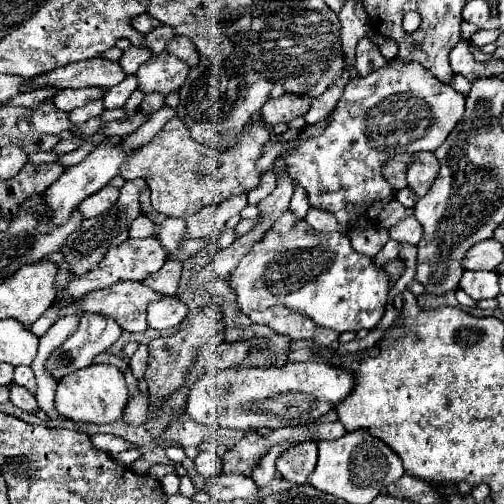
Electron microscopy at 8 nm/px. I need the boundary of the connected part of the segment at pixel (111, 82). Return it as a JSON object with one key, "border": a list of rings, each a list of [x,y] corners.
{"border":[[[94,57],[92,61],[76,61],[74,65],[66,65],[62,69],[54,69],[54,73],[46,73],[44,77],[34,77],[36,85],[54,85],[54,87],[114,87],[118,85],[126,73],[122,71],[118,61],[110,61],[104,57]]]}

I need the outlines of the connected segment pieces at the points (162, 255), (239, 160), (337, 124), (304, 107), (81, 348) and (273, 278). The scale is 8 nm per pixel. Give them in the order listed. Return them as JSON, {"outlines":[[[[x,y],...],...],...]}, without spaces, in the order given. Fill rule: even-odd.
{"outlines":[[[[128,239],[118,247],[112,247],[104,259],[100,261],[100,265],[96,269],[92,269],[90,273],[84,273],[82,277],[76,277],[76,273],[70,273],[70,283],[66,287],[66,293],[62,299],[54,301],[56,309],[64,309],[68,307],[68,303],[76,301],[78,297],[86,297],[86,293],[90,291],[98,291],[98,289],[106,289],[118,281],[142,281],[144,277],[152,275],[154,271],[158,271],[162,267],[162,263],[166,261],[166,251],[162,249],[162,245],[158,245],[156,239]]],[[[174,117],[170,125],[166,125],[150,143],[146,143],[122,165],[120,175],[126,181],[136,177],[146,179],[152,191],[152,207],[168,217],[185,219],[218,199],[228,199],[242,191],[254,189],[260,183],[260,171],[256,163],[264,153],[264,143],[268,141],[268,129],[260,123],[250,123],[246,125],[246,129],[242,129],[238,145],[234,145],[234,149],[218,153],[206,149],[206,145],[198,145],[198,141],[190,137],[190,131],[182,123],[182,119]],[[202,173],[206,173],[208,177],[200,181],[198,175]]],[[[396,59],[384,69],[346,83],[324,131],[286,155],[286,171],[308,191],[312,207],[326,209],[340,223],[362,231],[374,225],[368,221],[376,221],[394,191],[380,173],[388,157],[438,149],[462,121],[462,113],[464,95],[440,83],[422,65],[404,65]]],[[[286,93],[278,99],[268,99],[262,107],[262,119],[270,125],[276,123],[290,123],[296,117],[302,117],[310,109],[310,97],[298,97],[292,93]]],[[[84,313],[80,317],[80,327],[72,333],[66,343],[50,353],[46,369],[54,381],[60,381],[64,375],[92,365],[92,359],[106,351],[118,337],[122,329],[118,323],[104,315]]],[[[292,211],[282,213],[258,239],[228,277],[236,303],[244,315],[274,305],[308,315],[316,325],[338,333],[374,329],[390,289],[390,275],[378,269],[372,257],[352,249],[346,233],[318,233]]]]}

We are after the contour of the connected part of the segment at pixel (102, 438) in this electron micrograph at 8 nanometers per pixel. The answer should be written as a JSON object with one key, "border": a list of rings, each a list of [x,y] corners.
{"border":[[[96,433],[96,435],[88,435],[88,437],[90,437],[90,443],[92,443],[96,449],[106,451],[106,453],[110,453],[112,457],[118,455],[118,453],[122,453],[122,451],[126,451],[126,449],[134,449],[134,445],[126,443],[126,441],[120,439],[120,437],[114,437],[114,435]]]}

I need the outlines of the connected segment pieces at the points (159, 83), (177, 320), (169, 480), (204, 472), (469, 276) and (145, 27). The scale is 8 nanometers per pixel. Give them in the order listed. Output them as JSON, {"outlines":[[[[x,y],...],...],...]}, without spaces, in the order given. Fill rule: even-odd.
{"outlines":[[[[160,53],[150,57],[136,73],[138,77],[138,89],[142,89],[144,93],[152,93],[152,91],[160,91],[160,93],[172,93],[178,91],[188,75],[188,65],[170,55],[170,53]]],[[[162,299],[150,303],[148,307],[148,323],[154,329],[166,329],[180,325],[187,314],[187,306],[180,299]]],[[[170,473],[170,475],[166,475],[160,483],[162,483],[162,489],[166,491],[166,495],[174,495],[174,493],[178,493],[180,477],[178,477],[178,473]]],[[[204,451],[194,459],[194,467],[204,477],[204,481],[208,481],[210,477],[222,475],[222,457],[214,451]]],[[[464,271],[462,279],[460,279],[460,289],[464,289],[472,299],[492,299],[500,293],[498,273]]],[[[142,13],[142,15],[138,15],[138,17],[134,17],[132,19],[132,27],[134,29],[138,29],[140,33],[150,33],[154,27],[158,27],[160,23],[158,21],[154,21],[148,13]]]]}

